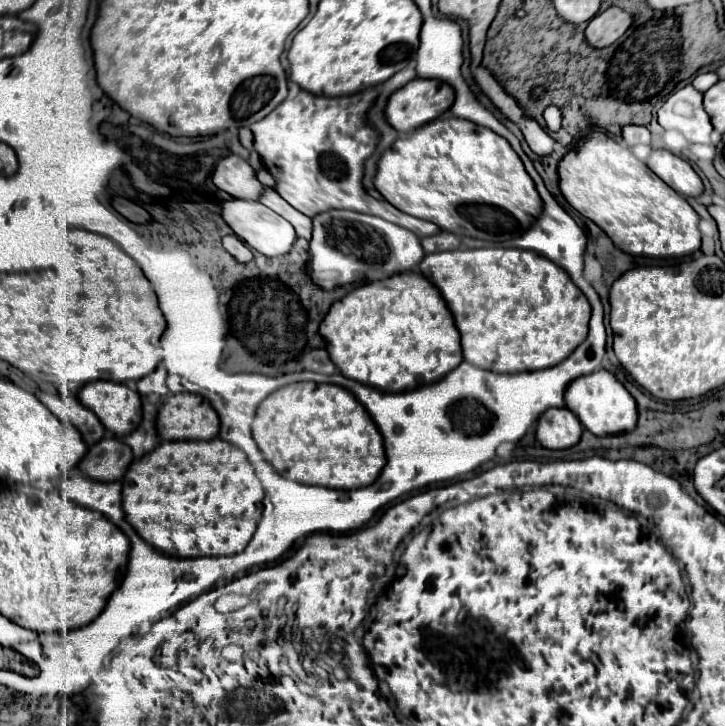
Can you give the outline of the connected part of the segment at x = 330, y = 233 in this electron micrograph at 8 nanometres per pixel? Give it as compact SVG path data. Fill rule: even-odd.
M332 209L318 213L312 219L312 225L314 231L310 239L308 267L314 285L318 285L320 289L330 291L340 285L354 283L362 277L366 277L368 281L382 281L396 273L414 271L424 257L420 239L412 231L374 215Z

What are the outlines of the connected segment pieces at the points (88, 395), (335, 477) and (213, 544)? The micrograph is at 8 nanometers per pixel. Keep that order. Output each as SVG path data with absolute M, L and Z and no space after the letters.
M92 381L78 391L78 401L86 405L102 425L118 437L132 433L142 419L138 393L114 381Z
M292 383L270 393L258 405L252 437L274 469L298 483L330 489L366 487L386 465L380 431L362 403L338 385Z
M218 437L210 441L162 441L156 449L134 461L122 479L122 511L126 521L146 543L170 557L188 559L240 553L250 543L266 501L272 503L266 493L264 497L246 455Z

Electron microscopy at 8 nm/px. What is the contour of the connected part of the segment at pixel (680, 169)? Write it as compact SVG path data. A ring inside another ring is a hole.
M656 149L646 159L646 165L676 193L684 197L700 197L702 195L702 181L696 171L684 159L672 155L670 151Z

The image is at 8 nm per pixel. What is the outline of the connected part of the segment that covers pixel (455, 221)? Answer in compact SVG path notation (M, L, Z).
M456 117L434 119L398 137L378 161L374 187L402 213L486 241L518 237L542 213L534 181L510 143L486 127Z

